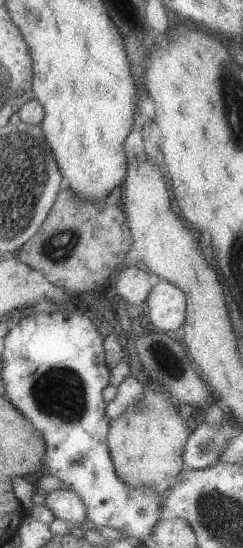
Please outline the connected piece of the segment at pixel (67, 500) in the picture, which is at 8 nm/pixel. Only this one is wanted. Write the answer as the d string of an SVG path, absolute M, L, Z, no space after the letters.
M67 487L62 490L55 490L44 493L45 507L50 509L55 519L68 521L74 526L85 526L84 503L78 498L78 495Z

